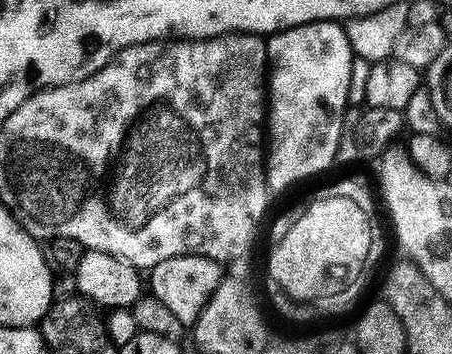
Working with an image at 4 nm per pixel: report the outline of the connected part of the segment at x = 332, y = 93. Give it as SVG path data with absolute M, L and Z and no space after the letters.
M334 19L286 27L283 31L274 32L267 39L269 86L265 92L265 135L269 142L265 147L265 166L268 192L283 191L302 179L311 179L335 163L338 141L343 129L343 114L349 106L347 98L354 59L355 54L351 52L346 26Z

